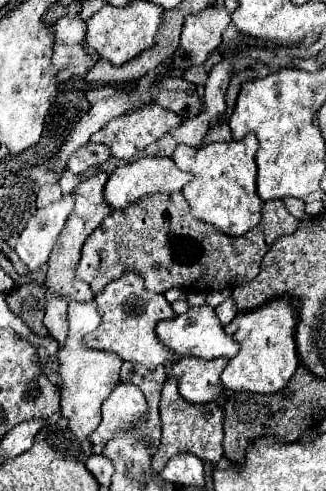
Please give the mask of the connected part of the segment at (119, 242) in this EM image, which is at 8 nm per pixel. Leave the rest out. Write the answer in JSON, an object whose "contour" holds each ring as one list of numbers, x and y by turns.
{"contour":[[172,192,152,194,136,200,124,210,112,212,84,242,78,276,90,284,94,294,100,294,106,284,118,280,126,272,142,276,146,288,160,294,170,288,184,292,232,290,254,280,268,248,278,236,292,234,298,226,298,220,288,214,282,200,264,202,260,224,238,238,222,236,222,232,210,228,210,224,194,220,188,210,182,192]]}

